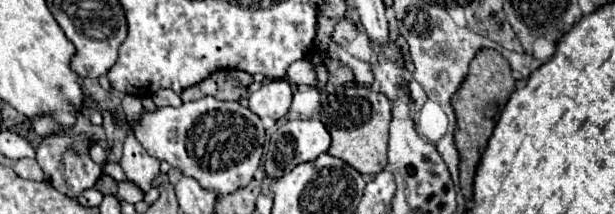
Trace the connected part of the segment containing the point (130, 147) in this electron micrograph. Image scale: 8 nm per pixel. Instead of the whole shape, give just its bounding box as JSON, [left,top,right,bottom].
[119,133,159,193]

